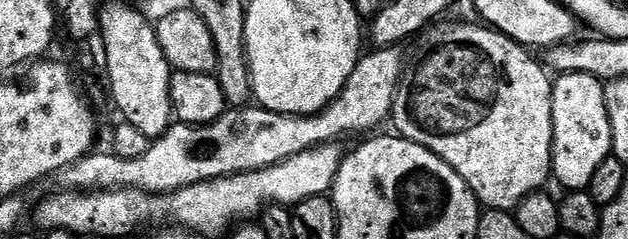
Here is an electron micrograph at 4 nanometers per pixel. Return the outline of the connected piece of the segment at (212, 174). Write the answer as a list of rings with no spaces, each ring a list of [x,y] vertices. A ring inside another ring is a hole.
[[[395,46],[372,49],[369,55],[367,52],[358,61],[354,73],[350,73],[350,81],[346,81],[342,93],[317,115],[283,115],[259,105],[249,105],[225,110],[213,123],[206,125],[192,127],[189,123],[177,122],[165,135],[151,140],[146,157],[126,161],[111,153],[89,153],[57,171],[55,186],[82,192],[132,187],[135,191],[147,191],[149,195],[169,195],[186,185],[278,165],[298,153],[306,153],[306,149],[343,140],[343,135],[363,136],[375,132],[372,130],[392,113],[396,86],[406,62],[406,55],[400,51],[403,50]]]

